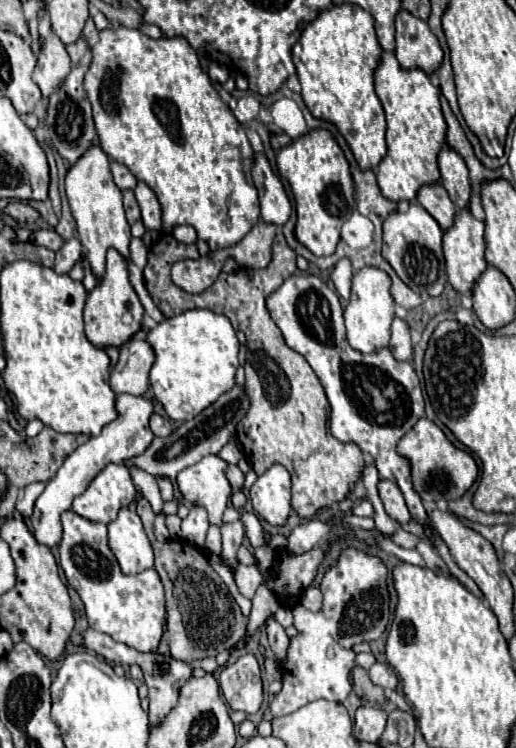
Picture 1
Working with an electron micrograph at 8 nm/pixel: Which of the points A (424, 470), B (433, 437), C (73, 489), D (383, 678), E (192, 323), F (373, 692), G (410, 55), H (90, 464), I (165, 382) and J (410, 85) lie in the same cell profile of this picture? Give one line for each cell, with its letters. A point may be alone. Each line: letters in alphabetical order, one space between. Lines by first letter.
A B
C H
D
E I
F
G
J

